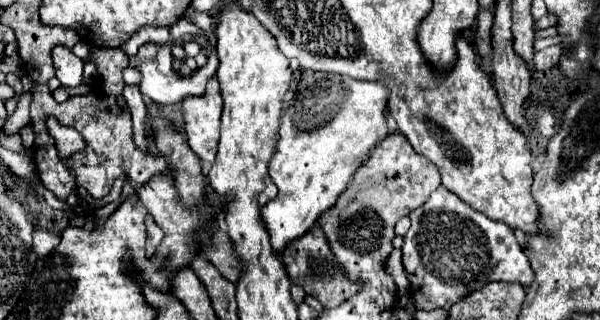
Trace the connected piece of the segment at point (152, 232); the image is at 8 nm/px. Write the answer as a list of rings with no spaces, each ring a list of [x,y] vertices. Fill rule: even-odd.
[[[147,218],[147,254],[149,256],[155,252],[161,240],[163,240],[163,230],[151,218]]]

